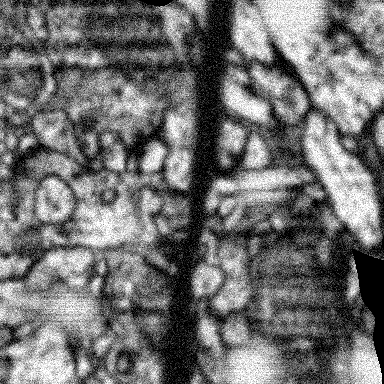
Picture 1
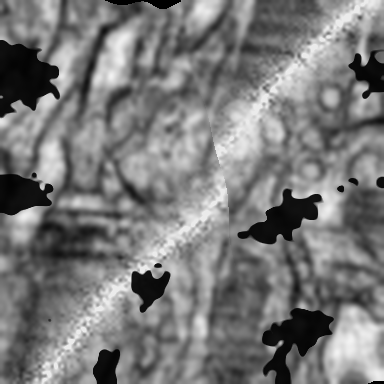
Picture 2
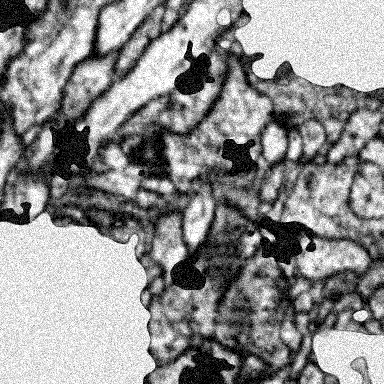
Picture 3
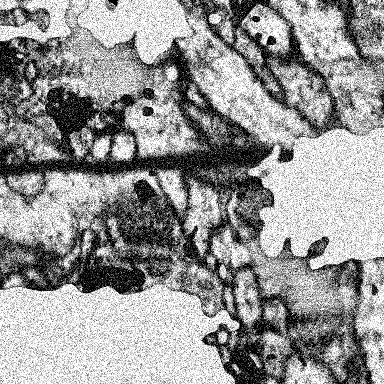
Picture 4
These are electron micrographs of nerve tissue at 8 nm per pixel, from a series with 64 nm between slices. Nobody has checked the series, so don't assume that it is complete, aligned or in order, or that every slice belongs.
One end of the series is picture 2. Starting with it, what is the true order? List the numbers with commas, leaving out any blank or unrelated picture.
2, 1, 3, 4

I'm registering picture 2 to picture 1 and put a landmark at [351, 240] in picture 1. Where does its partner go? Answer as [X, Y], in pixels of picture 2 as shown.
[25, 264]

